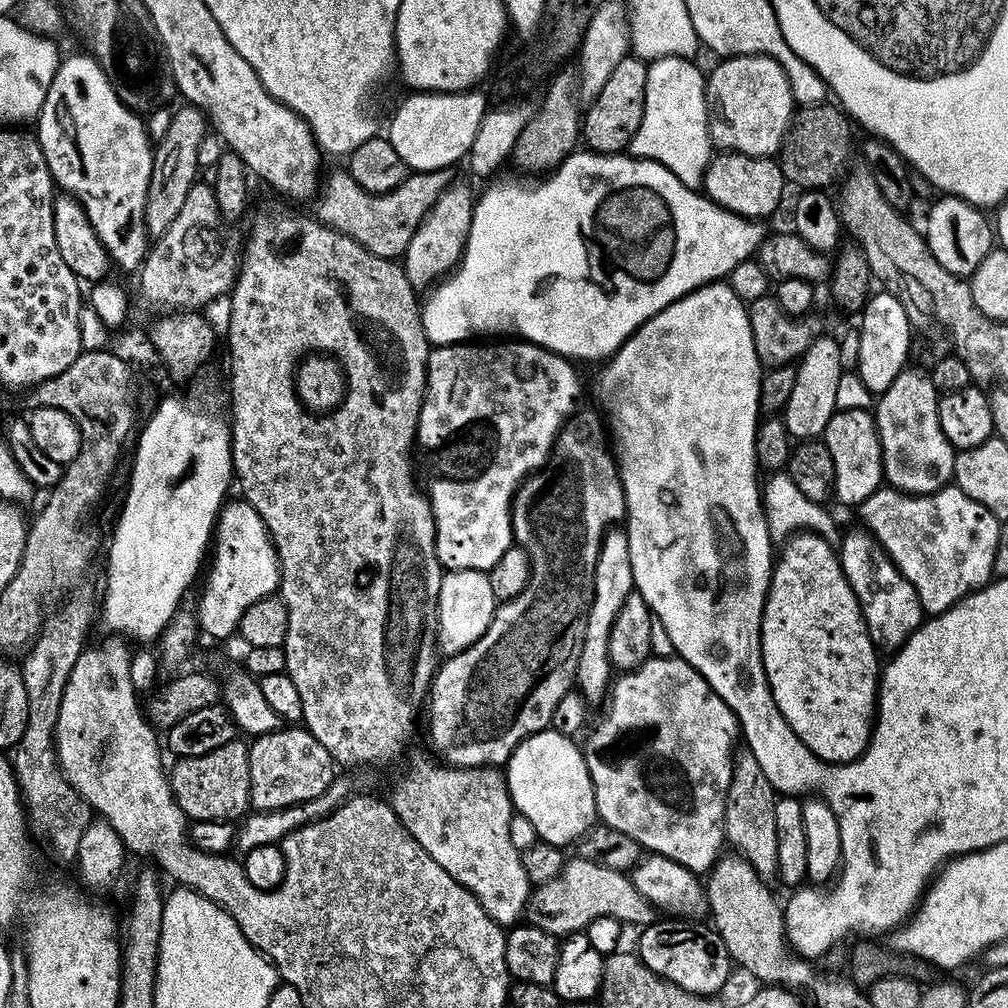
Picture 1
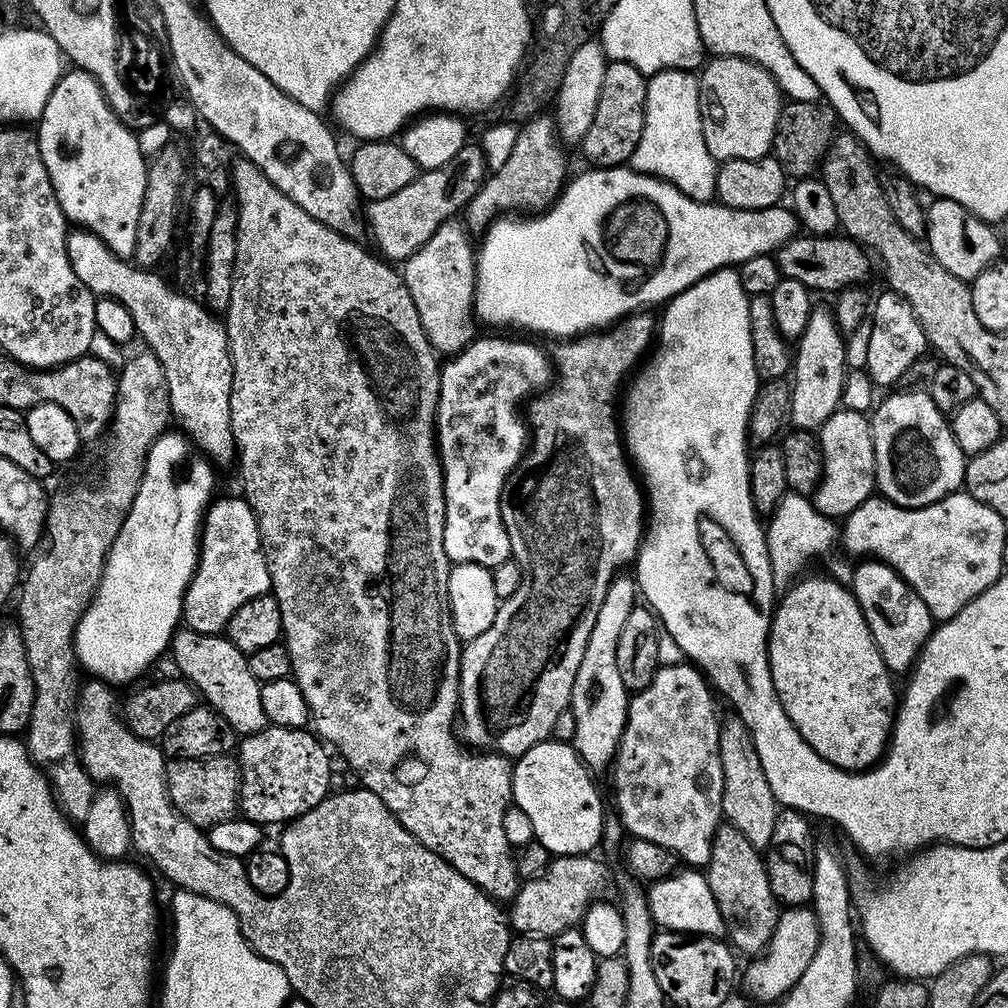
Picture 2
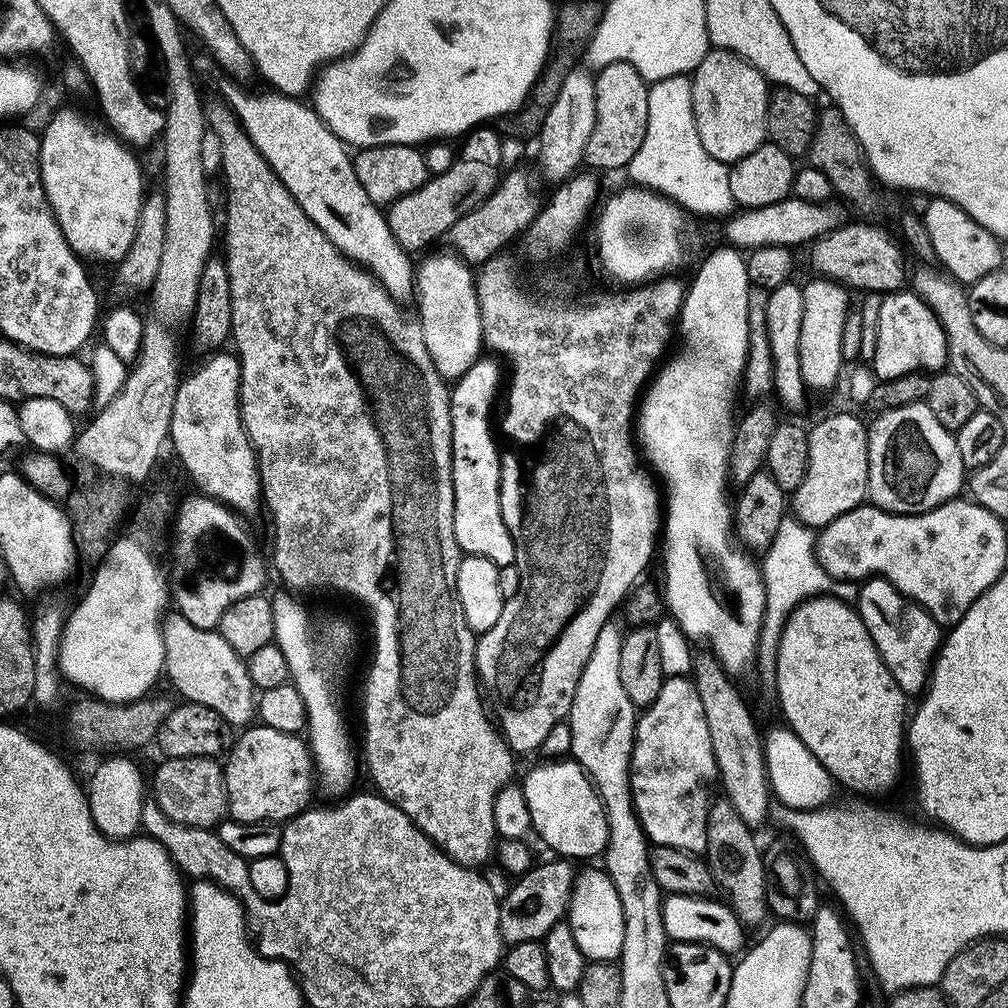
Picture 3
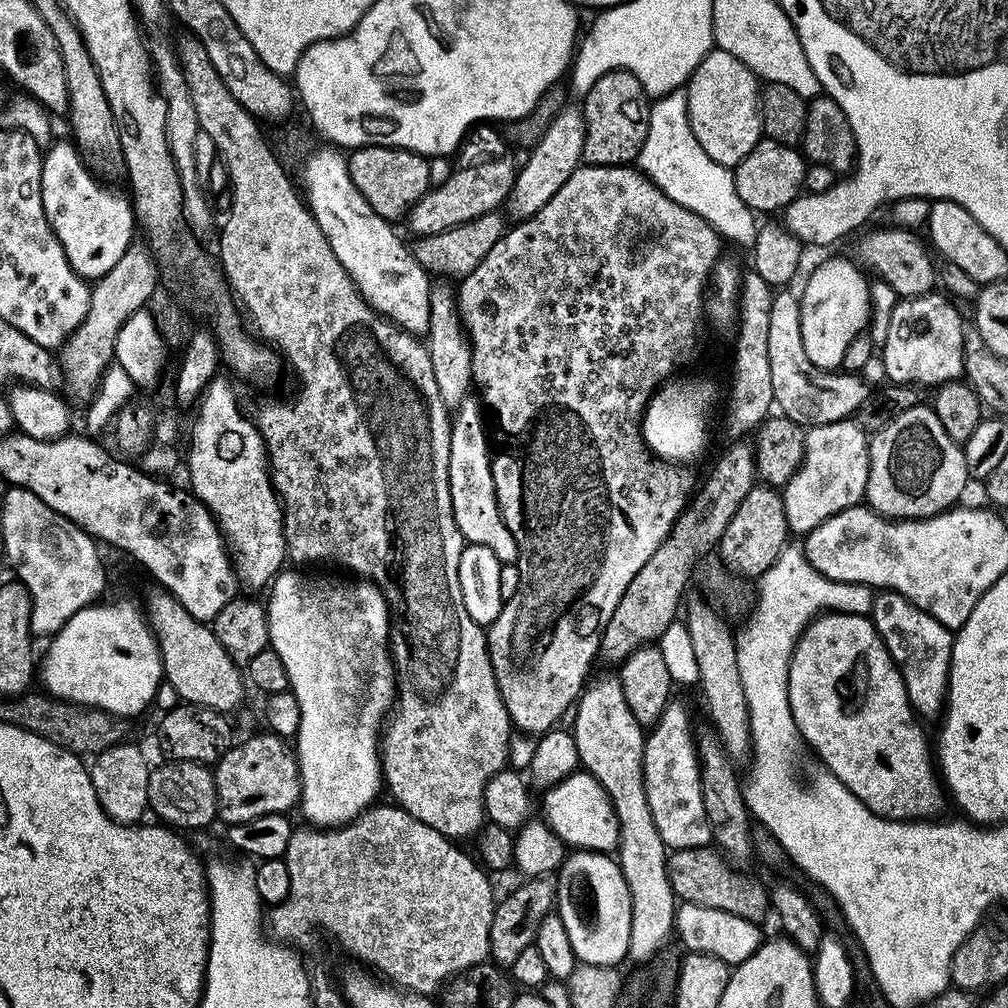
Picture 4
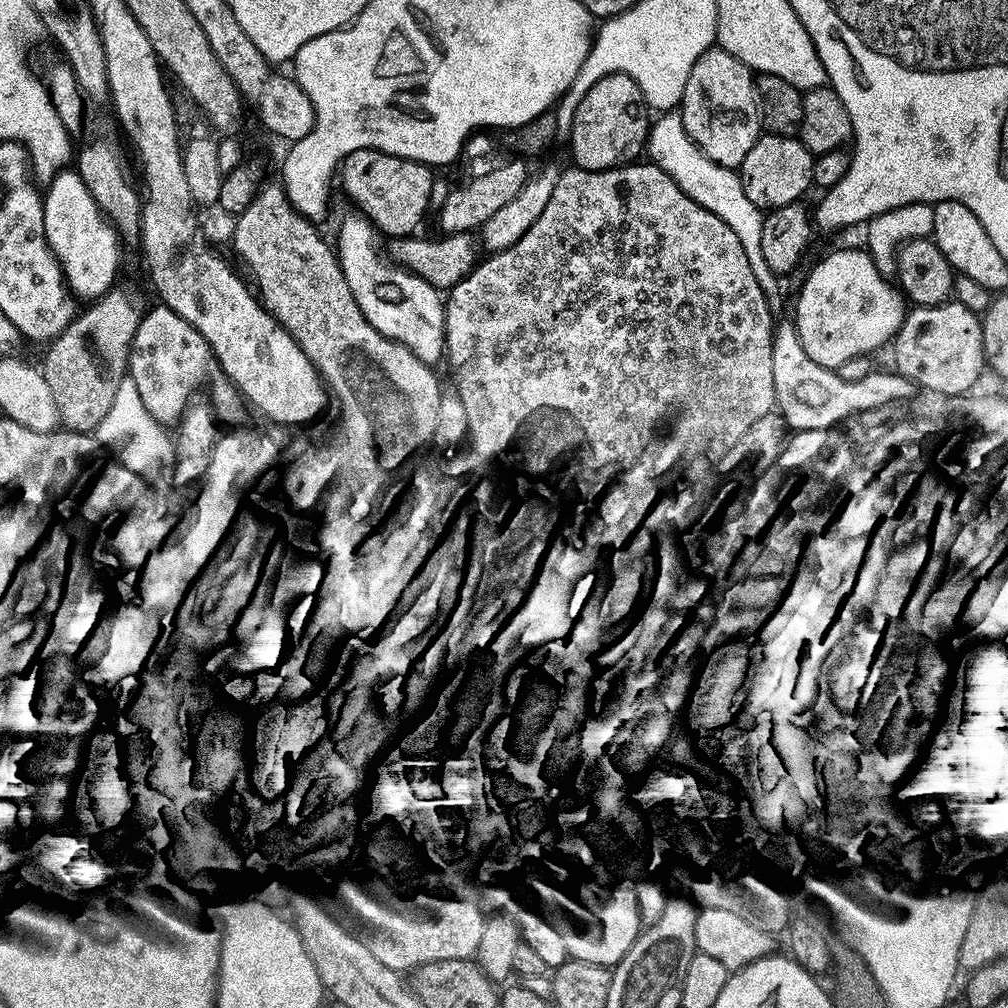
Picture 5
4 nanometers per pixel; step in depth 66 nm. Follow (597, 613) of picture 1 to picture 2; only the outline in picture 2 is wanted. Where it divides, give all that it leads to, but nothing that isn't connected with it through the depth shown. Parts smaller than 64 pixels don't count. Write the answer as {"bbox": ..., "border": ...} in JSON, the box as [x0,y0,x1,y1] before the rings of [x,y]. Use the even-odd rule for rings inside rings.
{"bbox":[570,574,638,769],"border":[[[618,574],[602,598],[602,610],[594,618],[594,630],[590,630],[590,642],[586,642],[586,654],[582,654],[582,666],[578,666],[578,678],[574,678],[570,714],[576,723],[574,747],[576,755],[589,769],[607,769],[616,758],[616,750],[626,726],[630,693],[622,682],[618,670],[618,638],[626,618],[638,604],[638,585],[631,575]]]}

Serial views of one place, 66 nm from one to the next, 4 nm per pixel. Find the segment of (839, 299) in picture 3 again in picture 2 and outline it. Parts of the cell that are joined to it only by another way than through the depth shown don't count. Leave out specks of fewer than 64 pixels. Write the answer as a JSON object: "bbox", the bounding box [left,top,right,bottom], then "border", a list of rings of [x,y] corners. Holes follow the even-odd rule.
{"bbox":[790,310,844,430],"border":[[[813,310],[810,314],[810,322],[804,324],[804,333],[800,335],[798,347],[794,352],[794,387],[792,389],[792,419],[790,421],[793,429],[819,430],[836,409],[842,404],[844,395],[844,340],[840,327],[836,325],[836,317],[831,311],[820,312]]]}

